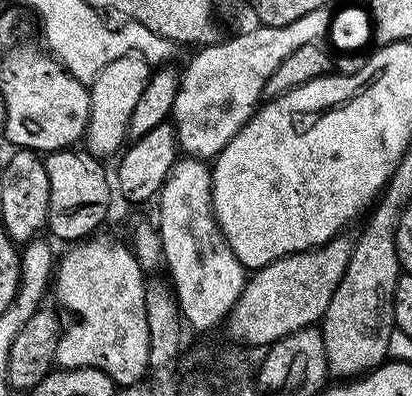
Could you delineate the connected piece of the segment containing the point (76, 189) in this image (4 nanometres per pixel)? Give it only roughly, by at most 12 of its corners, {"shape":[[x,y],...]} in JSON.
{"shape":[[86,149],[53,151],[49,231],[98,232],[113,183]]}

